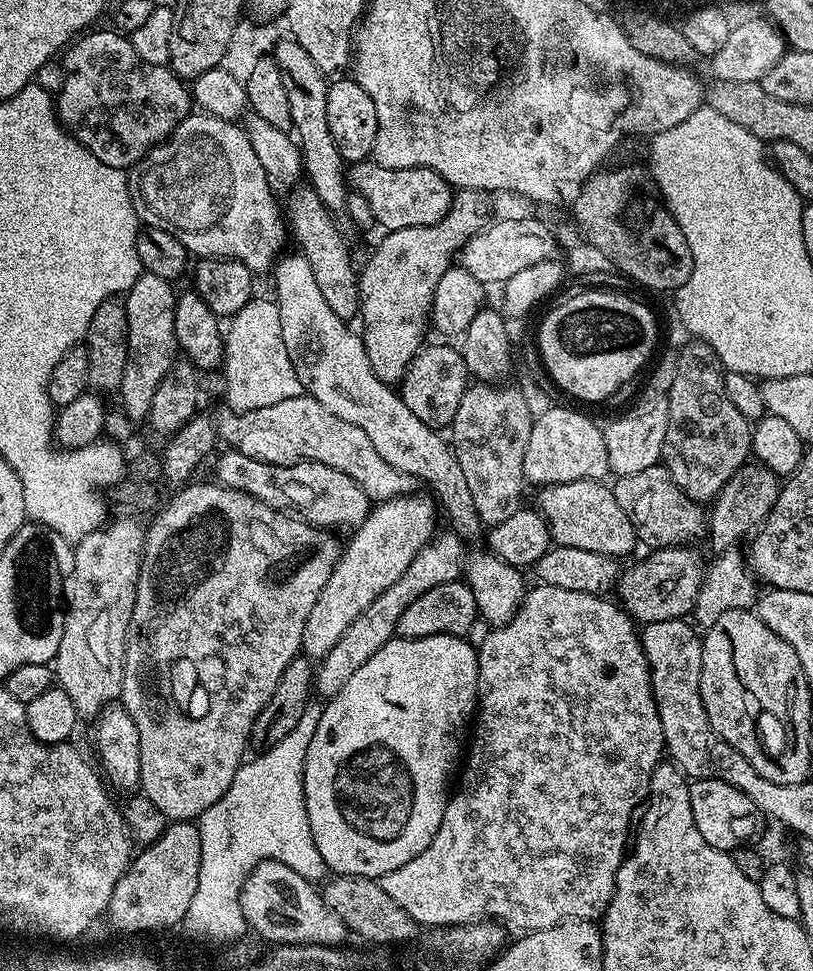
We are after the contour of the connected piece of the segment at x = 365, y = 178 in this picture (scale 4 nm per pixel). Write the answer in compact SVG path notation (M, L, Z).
M366 159L353 163L346 176L354 191L370 202L377 225L390 232L410 226L434 226L452 205L452 185L429 168L387 168Z

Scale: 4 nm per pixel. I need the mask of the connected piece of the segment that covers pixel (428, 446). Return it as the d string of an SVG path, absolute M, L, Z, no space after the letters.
M281 255L271 269L271 276L276 283L274 299L282 318L282 342L286 342L290 366L294 366L294 374L298 374L304 392L322 402L334 418L359 426L370 437L374 450L378 450L394 470L405 472L417 481L425 480L433 488L431 491L443 515L444 512L448 515L451 531L471 542L482 529L482 521L474 506L474 494L470 494L470 486L466 486L462 466L458 466L449 441L416 417L393 385L384 384L382 378L374 374L370 358L366 358L363 339L348 329L349 321L330 310L304 255Z

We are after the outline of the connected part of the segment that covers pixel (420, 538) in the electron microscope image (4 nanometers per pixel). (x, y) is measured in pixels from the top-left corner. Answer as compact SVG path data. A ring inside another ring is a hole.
M405 494L396 496L392 500L379 501L369 511L368 517L351 533L352 541L343 545L340 560L330 574L326 586L322 586L322 594L318 594L318 602L314 602L314 610L310 610L310 618L306 618L306 630L302 630L300 643L303 655L309 658L323 658L332 649L334 642L338 642L346 626L350 626L350 622L354 622L354 618L358 618L358 614L362 614L362 610L366 610L366 606L370 606L370 602L374 602L374 598L378 598L382 590L390 590L390 586L394 586L394 582L398 582L398 578L406 574L406 566L414 562L418 550L422 550L422 546L429 544L433 536L437 535L438 508L433 497L416 495Z

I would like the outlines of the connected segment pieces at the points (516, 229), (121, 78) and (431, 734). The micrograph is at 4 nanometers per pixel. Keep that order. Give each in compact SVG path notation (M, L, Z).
M500 220L489 223L487 228L483 228L474 238L470 238L460 249L458 257L459 267L465 268L478 278L478 282L485 286L503 285L504 281L514 278L514 274L526 270L526 266L534 266L543 260L551 260L557 255L558 245L553 229L543 224L540 220Z
M115 30L109 32L89 31L81 35L63 53L64 81L60 84L60 93L54 96L56 115L60 123L78 143L86 146L94 158L102 158L106 166L125 170L137 164L156 144L171 136L181 120L190 114L190 88L171 67L146 62L134 50L131 39Z
M423 636L417 640L409 640L407 638L394 638L390 642L386 642L386 646L382 646L382 650L378 650L378 654L373 654L365 664L350 677L350 682L346 682L346 686L342 686L342 690L338 690L336 696L331 697L323 705L320 721L318 722L318 730L314 730L314 738L310 738L310 750L306 750L306 766L304 767L304 797L306 798L306 814L310 818L310 834L314 834L314 846L318 846L318 854L322 854L322 858L328 863L329 869L333 873L341 876L367 876L369 878L379 878L390 874L394 870L398 870L398 866L406 866L406 862L410 862L410 858L418 858L418 854L422 854L422 850L426 850L426 846L430 846L430 842L434 842L434 834L438 834L438 826L442 826L442 814L448 805L450 795L450 784L448 788L448 775L452 772L452 763L456 759L461 759L462 753L466 748L466 737L470 732L470 721L474 716L474 709L477 707L476 687L478 686L478 652L473 645L469 644L463 636Z

